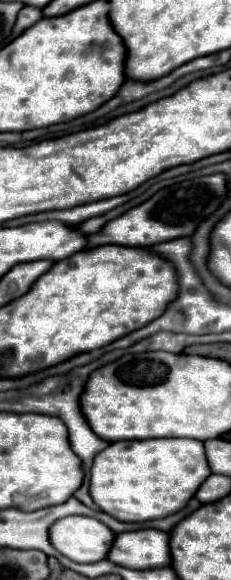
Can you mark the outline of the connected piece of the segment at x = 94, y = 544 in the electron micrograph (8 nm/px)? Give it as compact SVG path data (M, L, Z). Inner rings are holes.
M70 515L58 519L48 531L56 551L76 563L96 563L112 547L114 533L94 517Z

